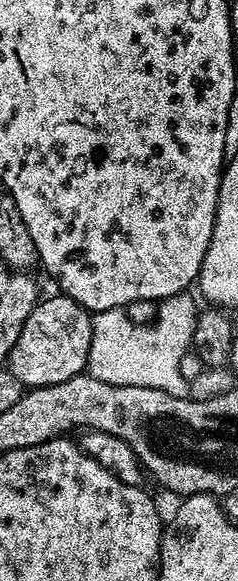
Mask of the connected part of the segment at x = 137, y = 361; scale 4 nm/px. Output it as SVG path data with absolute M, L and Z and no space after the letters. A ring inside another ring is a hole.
M183 292L165 299L157 307L158 319L154 326L141 326L129 318L125 309L99 310L93 315L92 344L90 358L86 361L86 370L96 380L104 380L104 384L117 386L139 386L140 388L156 388L168 392L177 398L185 398L188 394L188 382L180 374L180 360L191 349L194 341L194 329L198 319L199 307L194 307L193 293Z

